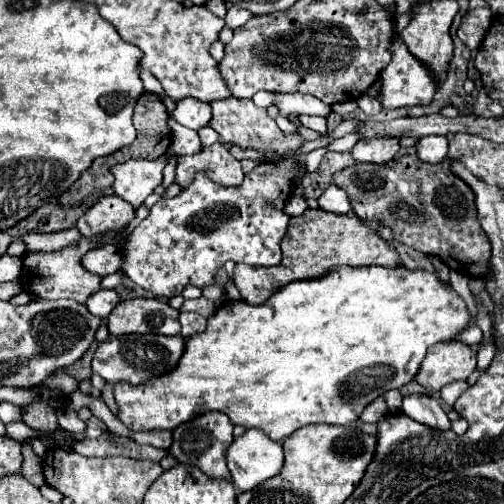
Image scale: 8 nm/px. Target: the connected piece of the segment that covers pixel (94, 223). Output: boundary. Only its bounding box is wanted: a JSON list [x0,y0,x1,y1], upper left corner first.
[78,195,136,241]

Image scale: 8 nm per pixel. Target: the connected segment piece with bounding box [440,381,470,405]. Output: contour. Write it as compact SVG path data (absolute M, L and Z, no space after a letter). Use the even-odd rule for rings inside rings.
M456 381L456 383L446 385L446 387L440 391L440 395L442 395L442 399L444 399L446 405L454 405L454 401L458 399L458 395L464 393L468 387L470 387L468 381Z

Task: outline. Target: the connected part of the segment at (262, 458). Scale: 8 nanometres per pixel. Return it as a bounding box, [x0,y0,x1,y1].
[226,429,284,493]

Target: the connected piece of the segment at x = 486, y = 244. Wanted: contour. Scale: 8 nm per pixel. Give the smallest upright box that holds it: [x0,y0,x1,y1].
[334,155,490,279]

